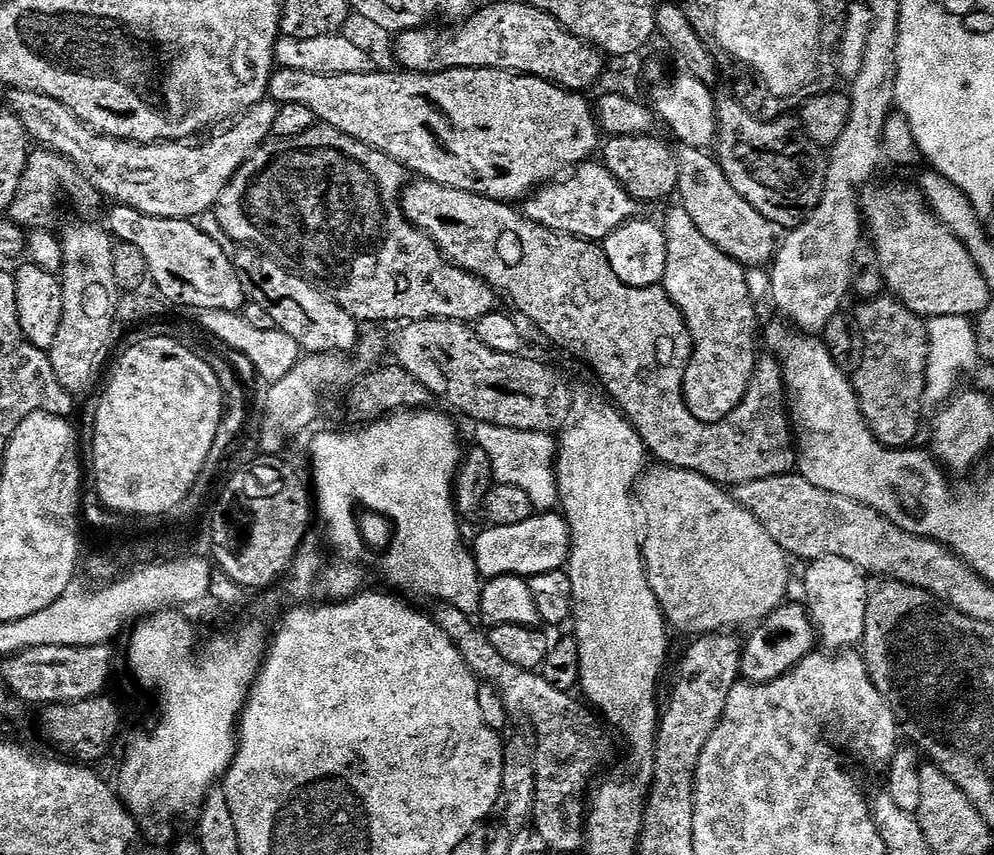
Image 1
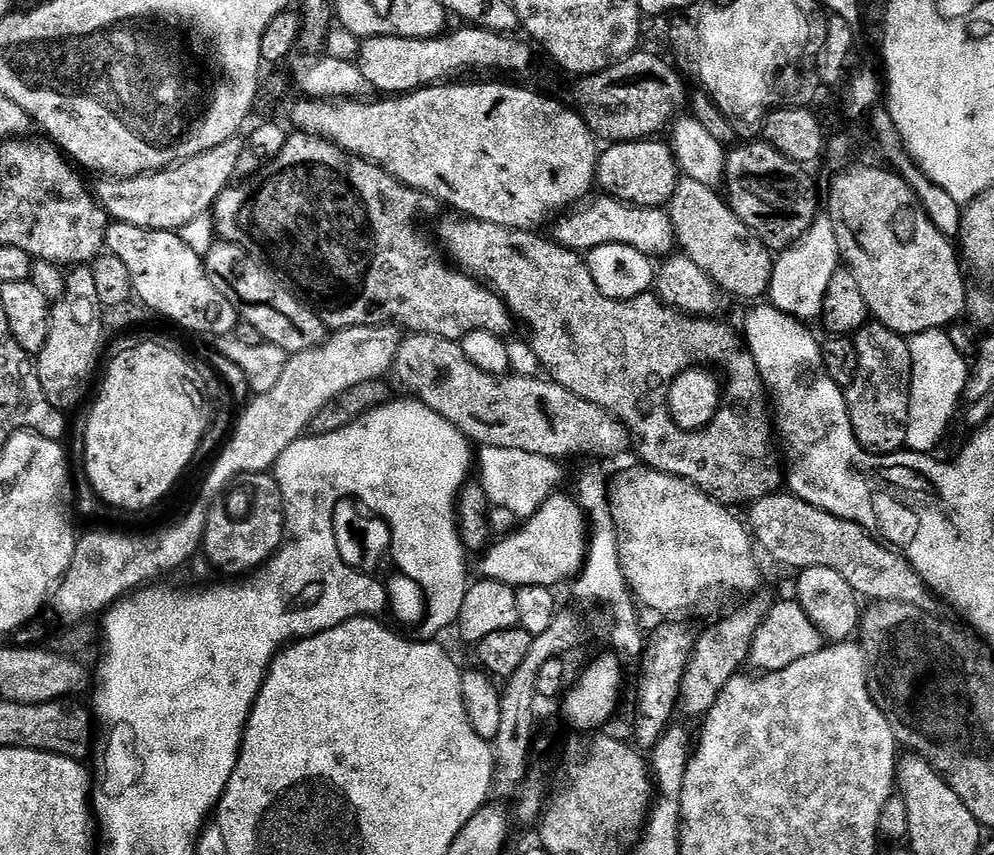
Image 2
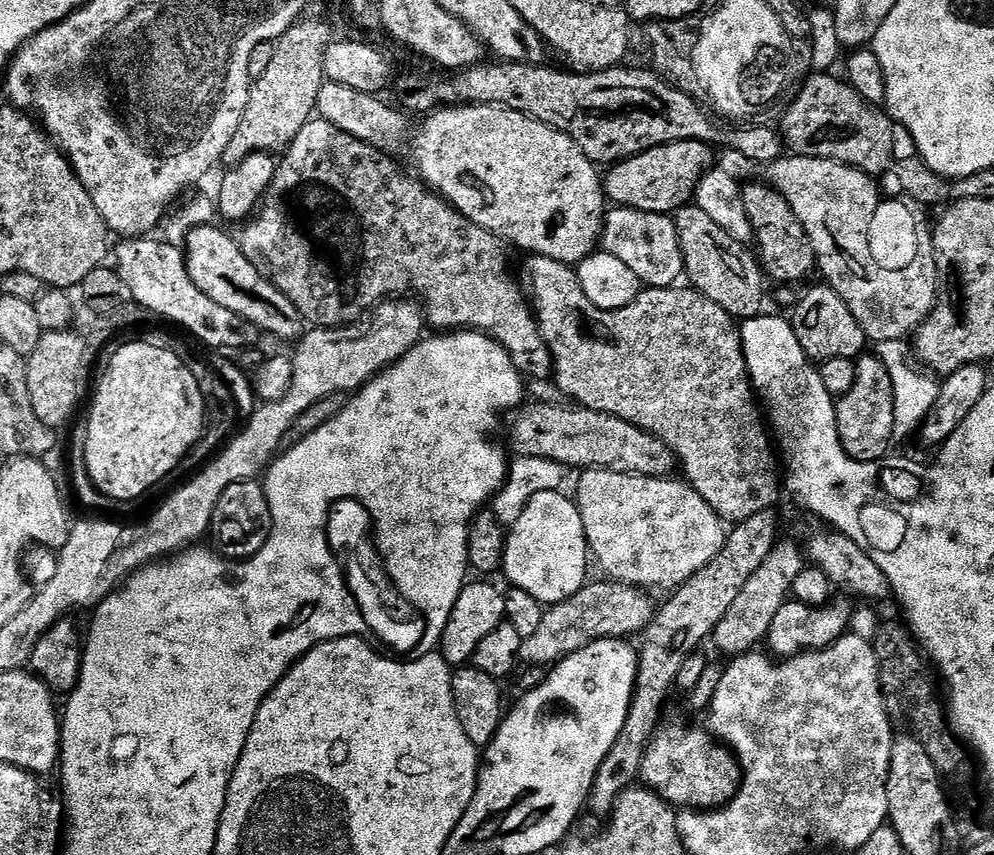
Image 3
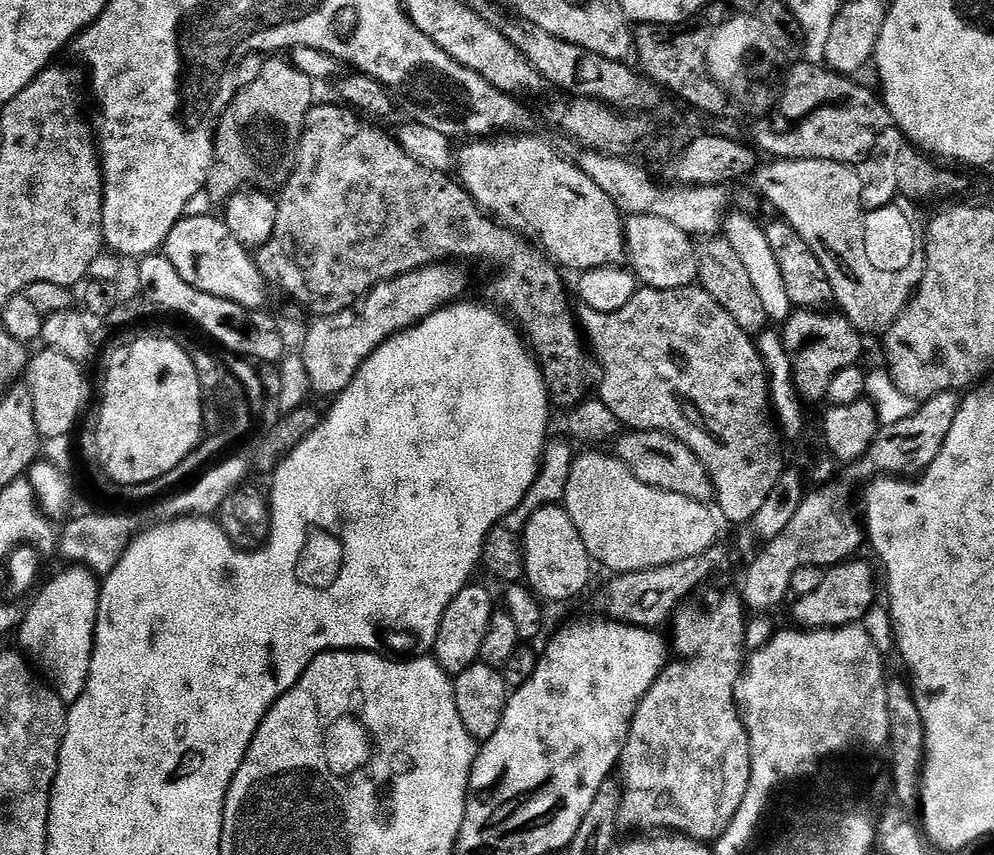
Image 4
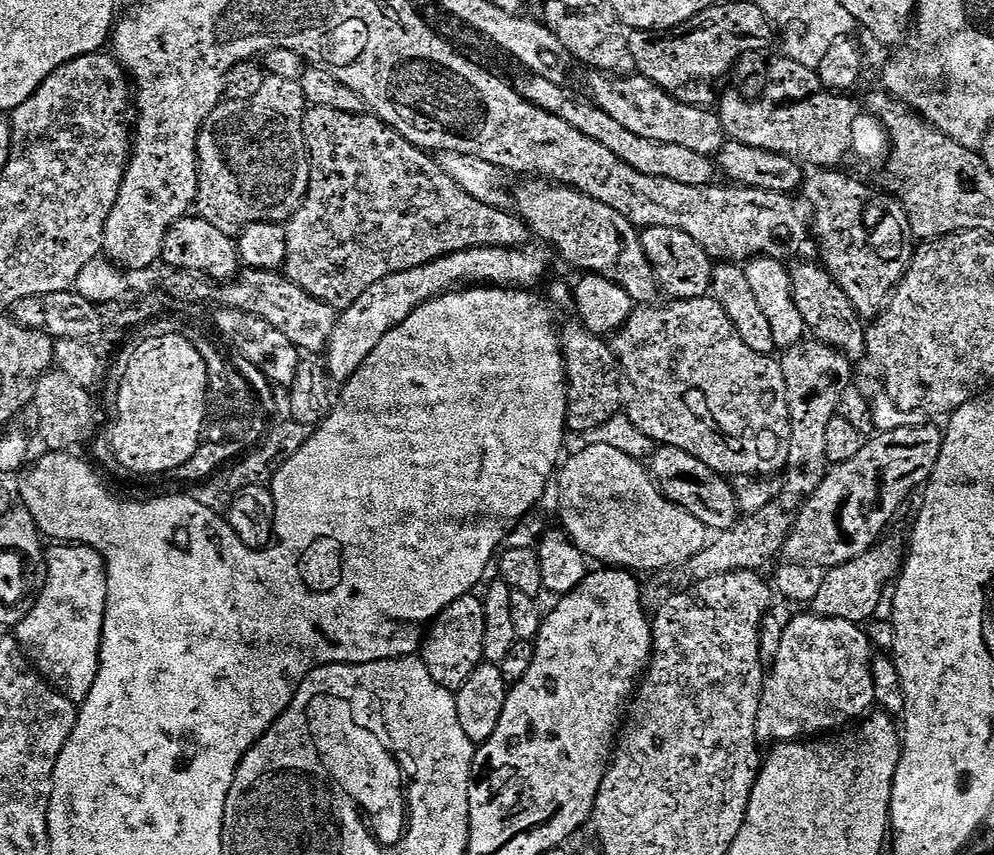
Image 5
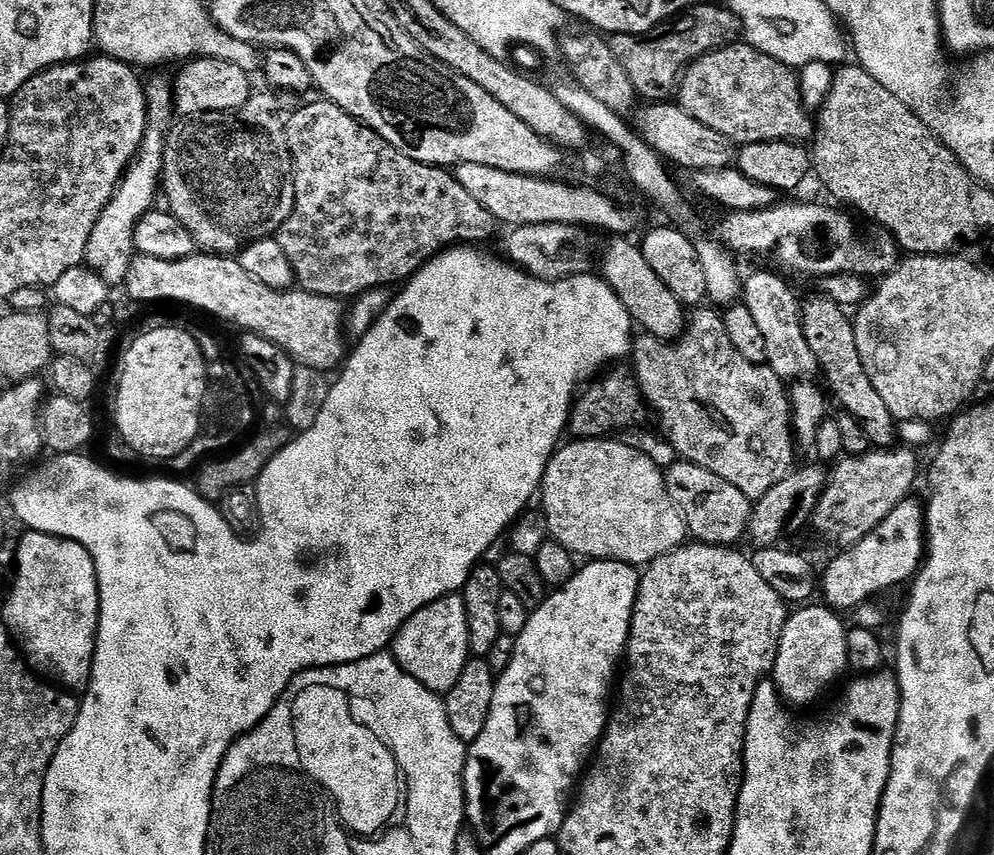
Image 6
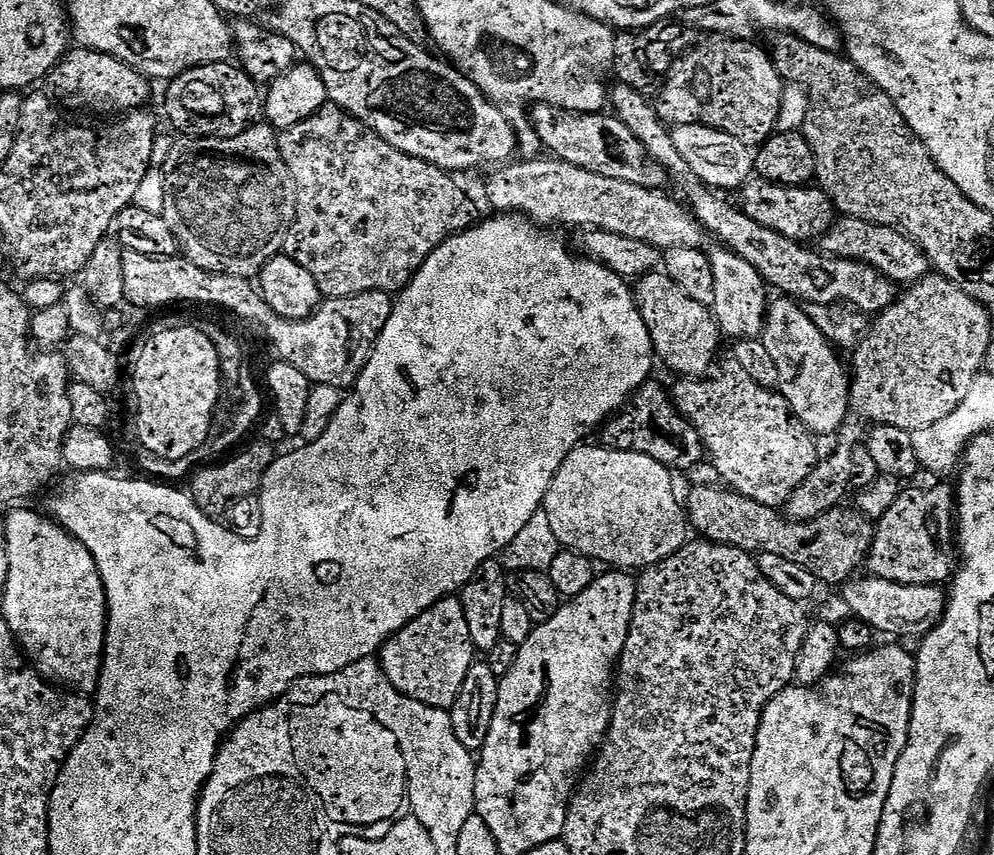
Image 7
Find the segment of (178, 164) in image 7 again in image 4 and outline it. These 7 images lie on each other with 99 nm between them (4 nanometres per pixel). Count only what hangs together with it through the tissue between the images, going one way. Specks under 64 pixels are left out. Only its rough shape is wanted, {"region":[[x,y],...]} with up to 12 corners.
{"region":[[265,59],[220,119],[207,195],[279,190],[314,81]]}

